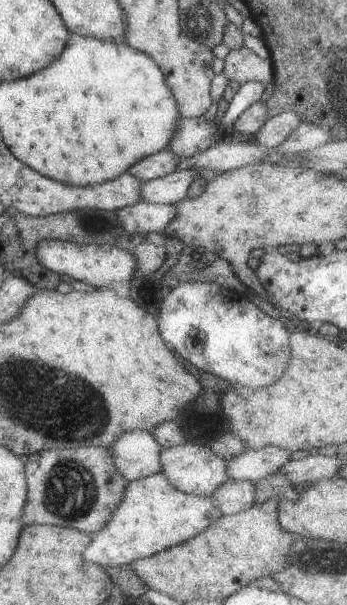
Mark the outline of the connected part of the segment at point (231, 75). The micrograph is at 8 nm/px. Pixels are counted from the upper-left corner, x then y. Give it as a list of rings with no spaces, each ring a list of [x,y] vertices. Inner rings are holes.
[[[244,46],[239,50],[230,50],[224,59],[222,75],[229,81],[239,84],[257,81],[264,85],[274,76],[274,68],[270,57],[257,56]]]

